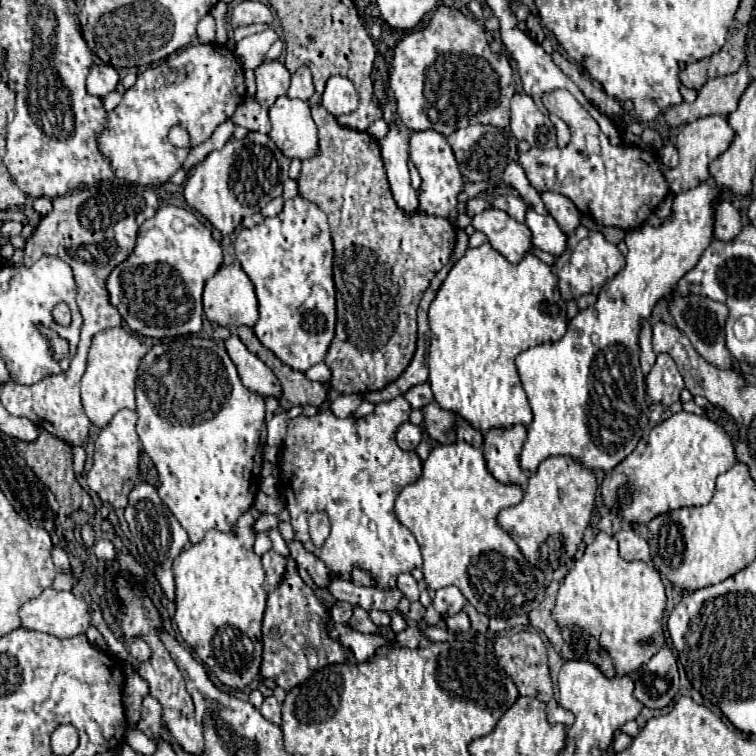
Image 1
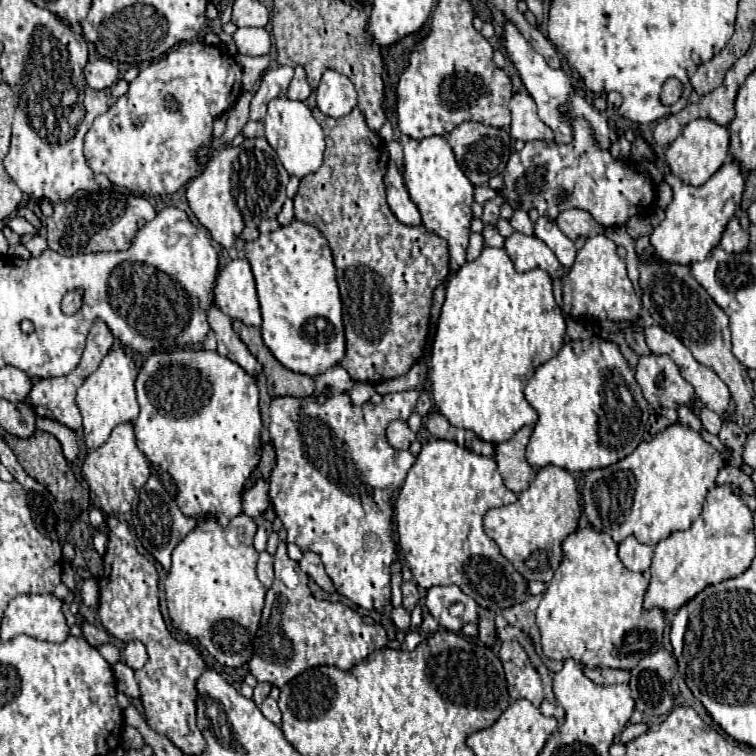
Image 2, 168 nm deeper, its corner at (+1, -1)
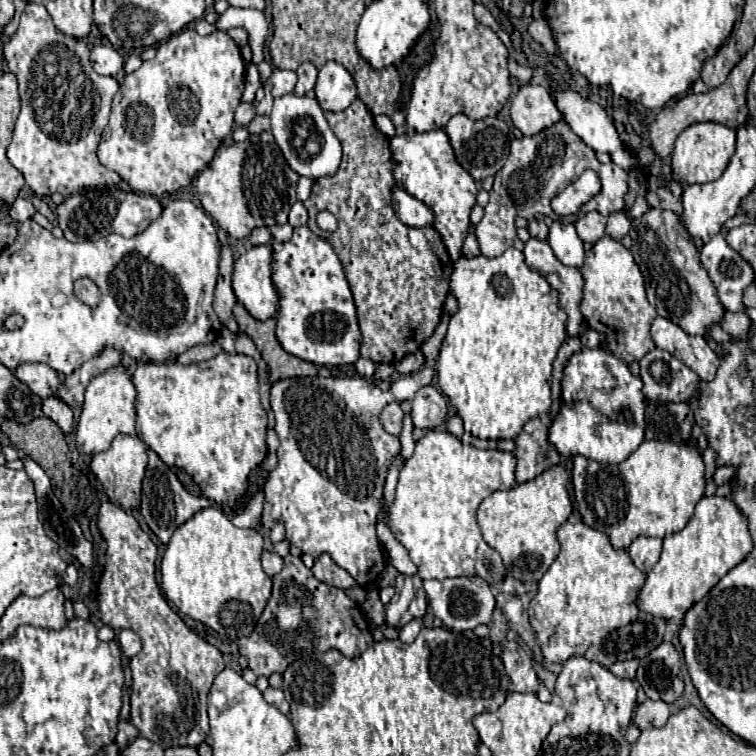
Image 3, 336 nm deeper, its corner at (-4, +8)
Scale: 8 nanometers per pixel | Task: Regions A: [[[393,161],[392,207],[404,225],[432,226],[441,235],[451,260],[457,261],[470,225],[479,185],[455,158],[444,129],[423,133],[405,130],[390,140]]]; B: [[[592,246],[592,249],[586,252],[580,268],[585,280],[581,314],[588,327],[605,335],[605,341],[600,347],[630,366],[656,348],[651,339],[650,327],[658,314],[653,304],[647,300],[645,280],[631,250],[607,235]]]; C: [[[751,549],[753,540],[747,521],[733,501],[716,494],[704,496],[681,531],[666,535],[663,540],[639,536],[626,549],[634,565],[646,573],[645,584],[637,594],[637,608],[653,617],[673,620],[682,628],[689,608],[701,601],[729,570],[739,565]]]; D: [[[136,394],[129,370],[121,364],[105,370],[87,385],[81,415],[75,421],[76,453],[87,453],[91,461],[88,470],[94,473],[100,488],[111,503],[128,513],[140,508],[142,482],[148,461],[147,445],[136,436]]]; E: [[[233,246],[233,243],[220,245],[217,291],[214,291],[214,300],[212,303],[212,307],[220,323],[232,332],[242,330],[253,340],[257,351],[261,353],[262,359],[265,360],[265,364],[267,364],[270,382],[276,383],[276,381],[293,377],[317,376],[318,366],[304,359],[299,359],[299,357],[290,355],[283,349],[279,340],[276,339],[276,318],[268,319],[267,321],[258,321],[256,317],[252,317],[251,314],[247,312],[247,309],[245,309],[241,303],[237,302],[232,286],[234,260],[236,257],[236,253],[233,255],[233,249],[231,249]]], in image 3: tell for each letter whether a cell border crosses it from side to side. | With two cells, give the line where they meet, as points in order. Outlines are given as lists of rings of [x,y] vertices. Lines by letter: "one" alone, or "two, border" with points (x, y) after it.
A: two, border (395, 185), (400, 186), (420, 200), (433, 213), (432, 225)
B: one
C: two, border (662, 540), (659, 557), (647, 573)
D: two, border (135, 436), (119, 433), (110, 442), (108, 448), (89, 457)
E: two, border (237, 303), (232, 307), (232, 317), (240, 329)

